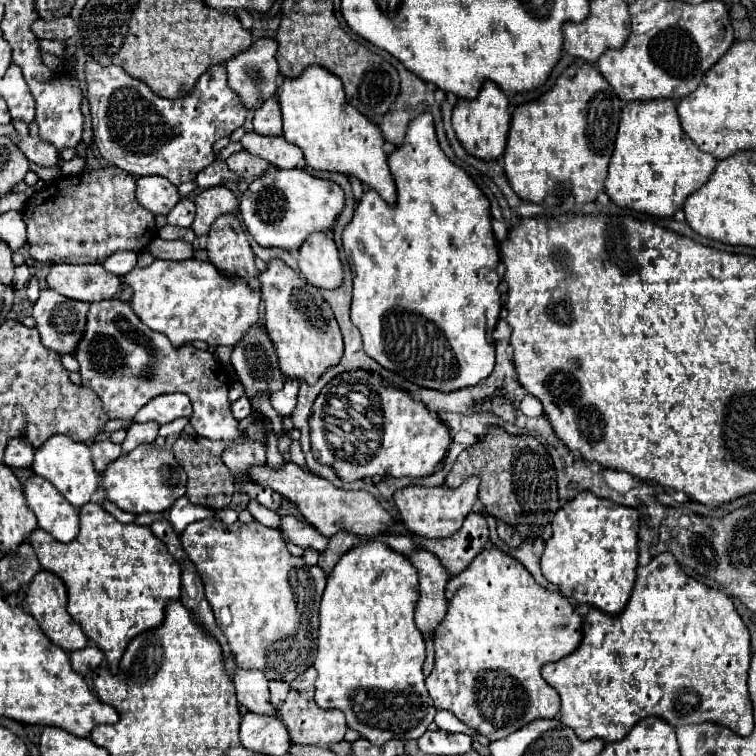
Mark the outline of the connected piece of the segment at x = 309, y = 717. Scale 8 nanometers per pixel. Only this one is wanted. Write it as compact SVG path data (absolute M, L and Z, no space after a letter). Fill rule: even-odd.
M312 667L308 671L304 671L302 675L298 675L298 679L294 679L290 683L290 693L288 693L284 705L280 707L280 713L282 713L282 721L286 723L294 743L330 749L332 745L336 745L344 739L346 719L344 719L342 713L330 713L330 711L324 711L316 705L316 701L314 701L314 681L316 681L316 671Z

